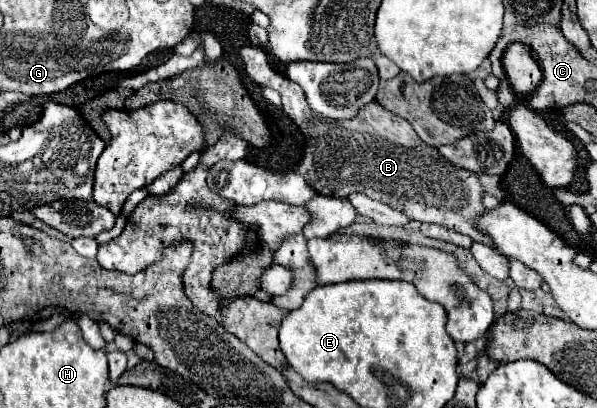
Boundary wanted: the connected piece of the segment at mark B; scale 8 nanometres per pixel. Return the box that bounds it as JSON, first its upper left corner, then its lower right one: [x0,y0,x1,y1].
[240,46,494,246]

